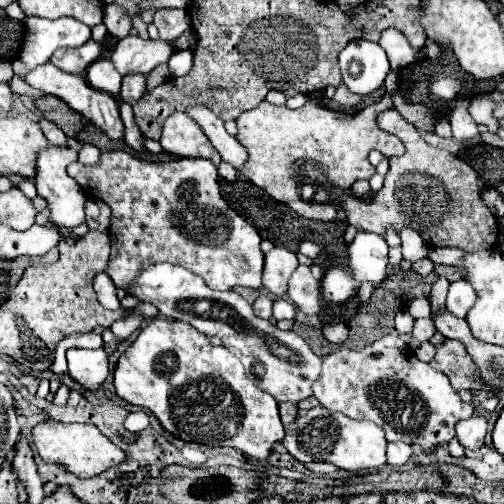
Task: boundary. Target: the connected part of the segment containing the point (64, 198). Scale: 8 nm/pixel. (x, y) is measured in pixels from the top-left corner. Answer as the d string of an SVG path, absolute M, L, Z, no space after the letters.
M48 147L38 155L38 171L36 171L36 189L38 195L46 199L50 209L50 225L52 227L75 228L85 222L84 204L88 201L84 189L66 173L70 163L78 161L78 151L72 147Z

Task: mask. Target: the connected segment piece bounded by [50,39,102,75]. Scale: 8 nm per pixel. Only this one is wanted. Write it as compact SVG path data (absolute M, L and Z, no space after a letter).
M88 39L86 45L76 49L56 49L56 53L50 57L50 63L66 73L80 75L84 73L90 63L94 63L102 53L102 41Z

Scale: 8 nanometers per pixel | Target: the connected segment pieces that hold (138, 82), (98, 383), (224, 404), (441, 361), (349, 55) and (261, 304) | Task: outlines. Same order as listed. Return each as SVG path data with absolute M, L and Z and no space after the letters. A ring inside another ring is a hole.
M126 75L122 79L122 89L120 89L120 99L124 103L134 105L146 91L146 75Z
M68 349L70 377L88 391L98 391L110 373L110 359L104 349Z
M164 317L146 321L134 343L130 343L126 353L122 353L118 359L114 387L120 399L156 415L160 425L182 441L194 441L208 447L232 447L244 451L252 459L264 461L270 457L272 445L284 439L284 427L274 397L258 389L246 377L244 367L232 353L228 353L226 347L212 345L208 335L196 331L184 321Z
M446 339L444 343L440 343L436 347L436 357L430 361L430 365L436 371L442 371L450 379L450 385L456 391L484 389L484 385L480 381L480 373L460 341Z
M358 39L350 41L340 53L340 69L344 85L356 95L374 93L390 73L390 63L378 43ZM354 65L358 65L358 71Z
M260 295L256 301L254 301L254 313L262 319L270 319L272 317L272 297L268 295Z

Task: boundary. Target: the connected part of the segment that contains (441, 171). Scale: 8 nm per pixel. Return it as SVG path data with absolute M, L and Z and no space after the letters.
M388 109L388 111L380 113L378 115L378 127L396 135L404 143L406 153L402 157L390 157L390 169L386 173L384 185L374 195L374 199L372 201L358 201L346 193L336 193L336 191L332 195L332 191L328 191L326 185L316 185L314 201L324 203L328 199L332 201L332 197L334 197L334 201L344 207L344 211L348 215L348 223L354 225L356 229L360 227L362 231L384 235L386 229L398 231L404 227L412 227L412 229L416 229L416 233L420 233L424 243L432 249L434 247L458 247L464 251L492 249L496 239L498 239L498 223L496 223L496 217L490 213L490 209L480 199L482 189L480 189L480 181L476 177L476 171L470 165L466 165L462 159L458 159L456 155L428 145L424 141L424 137L418 133L418 129L412 123L408 123L396 109Z

